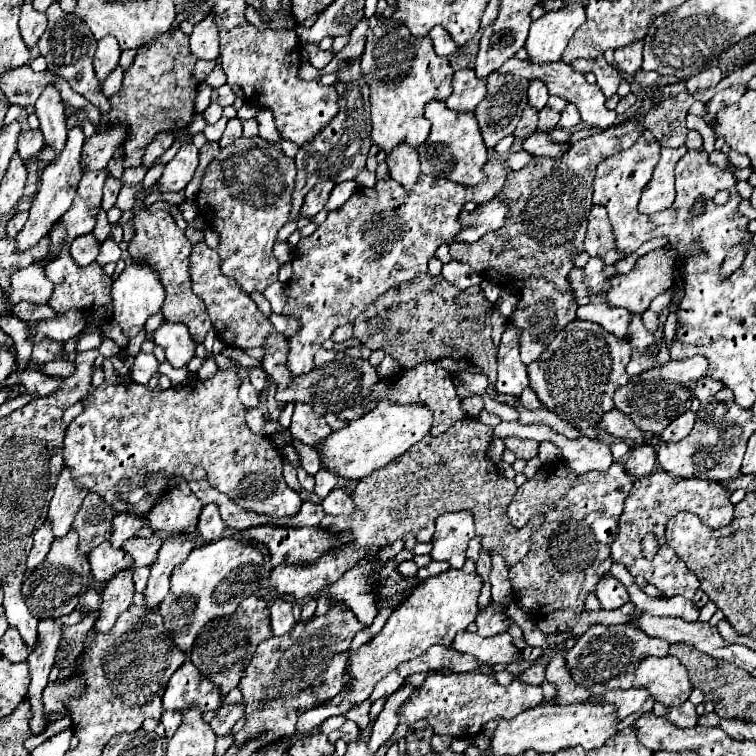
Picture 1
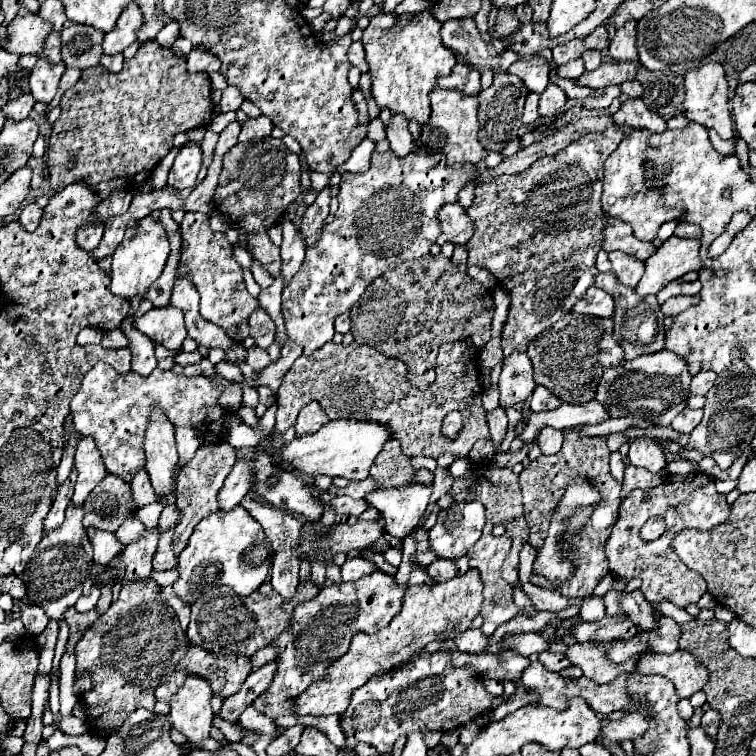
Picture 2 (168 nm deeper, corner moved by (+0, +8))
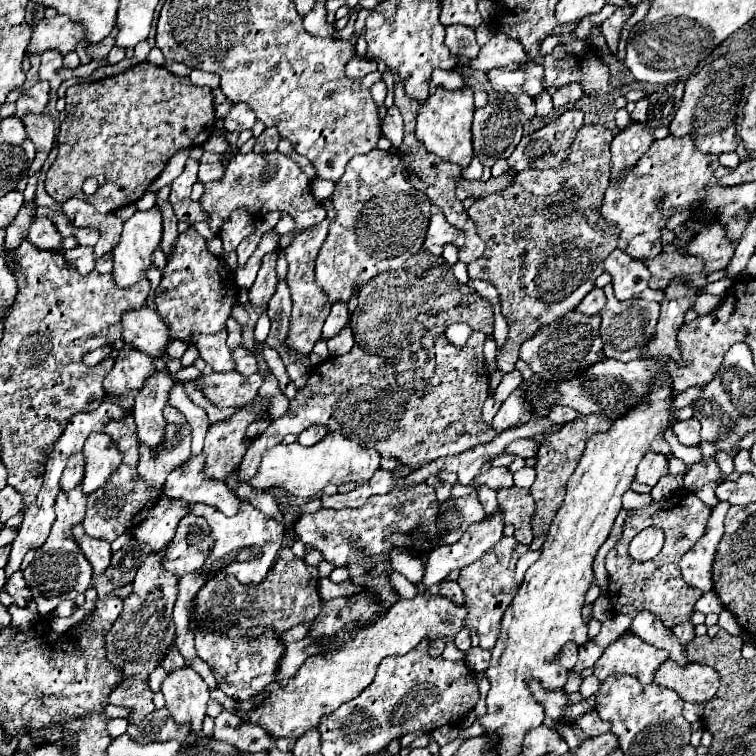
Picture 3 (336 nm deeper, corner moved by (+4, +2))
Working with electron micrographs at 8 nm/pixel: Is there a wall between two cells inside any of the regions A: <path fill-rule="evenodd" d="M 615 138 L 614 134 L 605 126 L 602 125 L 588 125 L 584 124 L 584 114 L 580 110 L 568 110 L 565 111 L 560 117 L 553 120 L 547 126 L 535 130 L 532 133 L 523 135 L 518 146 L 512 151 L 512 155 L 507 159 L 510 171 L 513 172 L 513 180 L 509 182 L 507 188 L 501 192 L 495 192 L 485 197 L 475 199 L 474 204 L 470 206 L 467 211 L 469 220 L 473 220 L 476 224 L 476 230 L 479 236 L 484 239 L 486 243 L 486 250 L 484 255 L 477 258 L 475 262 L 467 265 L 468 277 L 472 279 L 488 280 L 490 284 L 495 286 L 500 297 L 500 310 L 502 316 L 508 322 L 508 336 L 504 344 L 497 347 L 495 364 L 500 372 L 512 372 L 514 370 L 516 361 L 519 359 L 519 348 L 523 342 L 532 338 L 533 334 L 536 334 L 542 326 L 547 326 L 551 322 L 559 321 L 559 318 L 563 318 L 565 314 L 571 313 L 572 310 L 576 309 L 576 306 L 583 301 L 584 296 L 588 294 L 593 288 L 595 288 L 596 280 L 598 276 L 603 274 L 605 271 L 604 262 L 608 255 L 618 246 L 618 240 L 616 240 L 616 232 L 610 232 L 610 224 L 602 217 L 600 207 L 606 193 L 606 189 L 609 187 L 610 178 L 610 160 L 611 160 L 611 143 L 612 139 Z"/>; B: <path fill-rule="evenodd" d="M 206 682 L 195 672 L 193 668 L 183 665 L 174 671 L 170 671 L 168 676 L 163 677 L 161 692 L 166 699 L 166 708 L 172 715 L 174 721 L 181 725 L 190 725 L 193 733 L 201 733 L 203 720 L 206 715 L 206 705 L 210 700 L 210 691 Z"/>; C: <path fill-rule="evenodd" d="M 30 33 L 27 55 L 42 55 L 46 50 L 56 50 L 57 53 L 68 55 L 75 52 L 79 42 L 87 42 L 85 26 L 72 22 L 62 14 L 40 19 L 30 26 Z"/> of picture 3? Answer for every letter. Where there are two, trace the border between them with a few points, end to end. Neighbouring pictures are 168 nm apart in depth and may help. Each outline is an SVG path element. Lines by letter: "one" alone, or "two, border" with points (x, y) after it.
A: two, border (584, 124), (575, 133), (567, 159), (563, 163), (545, 169), (526, 168), (514, 173)
B: one
C: one

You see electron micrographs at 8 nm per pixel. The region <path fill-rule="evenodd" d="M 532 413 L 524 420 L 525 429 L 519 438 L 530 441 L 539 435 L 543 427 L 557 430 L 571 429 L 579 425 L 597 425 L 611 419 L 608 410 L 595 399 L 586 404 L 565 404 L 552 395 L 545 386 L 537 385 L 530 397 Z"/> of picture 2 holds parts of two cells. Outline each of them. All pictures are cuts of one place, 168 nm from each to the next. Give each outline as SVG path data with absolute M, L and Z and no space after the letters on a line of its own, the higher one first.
M537 385L530 397L530 409L533 412L543 412L547 410L554 410L562 404L561 400L552 395L545 386Z
M595 399L586 404L575 405L562 403L554 410L533 412L524 420L525 429L519 438L530 441L539 435L543 427L552 427L557 430L571 429L579 425L597 425L611 419L608 410L603 408Z

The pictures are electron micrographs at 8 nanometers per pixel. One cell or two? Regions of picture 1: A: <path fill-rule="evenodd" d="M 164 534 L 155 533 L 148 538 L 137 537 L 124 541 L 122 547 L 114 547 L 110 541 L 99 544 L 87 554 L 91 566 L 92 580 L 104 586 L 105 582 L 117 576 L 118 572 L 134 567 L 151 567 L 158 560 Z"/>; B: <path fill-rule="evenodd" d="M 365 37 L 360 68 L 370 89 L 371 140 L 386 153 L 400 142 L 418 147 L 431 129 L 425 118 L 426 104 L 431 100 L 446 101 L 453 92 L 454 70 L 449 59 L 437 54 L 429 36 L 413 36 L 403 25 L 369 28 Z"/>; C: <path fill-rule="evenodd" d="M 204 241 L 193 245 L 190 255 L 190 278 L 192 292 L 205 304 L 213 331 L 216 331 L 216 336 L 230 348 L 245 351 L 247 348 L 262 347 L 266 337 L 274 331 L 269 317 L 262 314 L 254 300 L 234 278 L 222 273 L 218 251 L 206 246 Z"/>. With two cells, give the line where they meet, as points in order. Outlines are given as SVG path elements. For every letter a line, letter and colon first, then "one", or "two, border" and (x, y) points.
A: two, border (120, 547), (132, 558), (133, 567)
B: one
C: one

